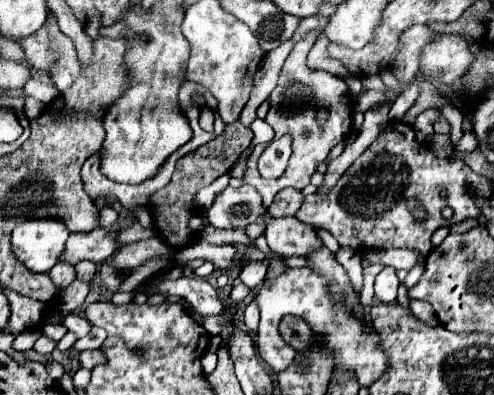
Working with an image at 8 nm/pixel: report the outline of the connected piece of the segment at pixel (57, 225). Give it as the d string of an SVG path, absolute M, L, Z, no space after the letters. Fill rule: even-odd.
M25 221L11 235L11 251L31 273L47 273L57 263L67 237L69 231L61 221Z

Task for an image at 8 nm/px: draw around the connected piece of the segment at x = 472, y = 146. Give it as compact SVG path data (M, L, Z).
M463 130L463 136L457 145L457 149L461 152L470 153L477 149L478 139L472 131Z

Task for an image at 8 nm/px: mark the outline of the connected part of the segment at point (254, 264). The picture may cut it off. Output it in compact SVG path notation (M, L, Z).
M251 261L251 263L249 263L245 269L241 269L241 273L239 273L241 281L243 281L249 289L255 289L255 287L265 279L265 275L267 275L267 267L265 267L263 261Z

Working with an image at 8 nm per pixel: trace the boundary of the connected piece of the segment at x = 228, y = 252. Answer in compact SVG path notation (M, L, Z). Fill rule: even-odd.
M197 241L191 247L187 247L185 251L177 251L177 257L181 257L181 261L191 261L191 259L203 259L213 263L215 271L225 271L231 267L233 259L235 259L235 245L211 245L205 241Z

